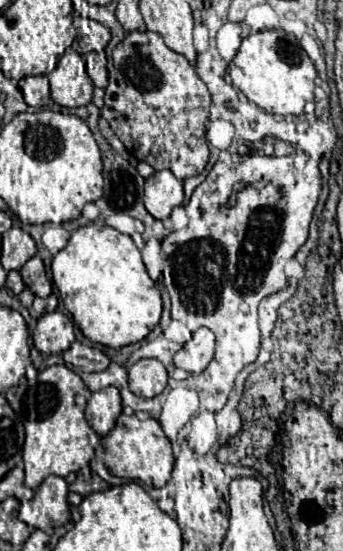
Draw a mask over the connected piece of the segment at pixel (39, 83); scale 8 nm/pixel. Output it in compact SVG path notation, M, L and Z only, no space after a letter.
M29 76L29 78L25 78L25 82L21 86L21 92L25 96L25 102L31 108L43 108L51 102L47 76Z

